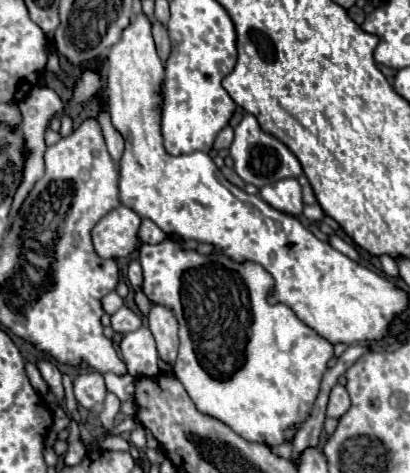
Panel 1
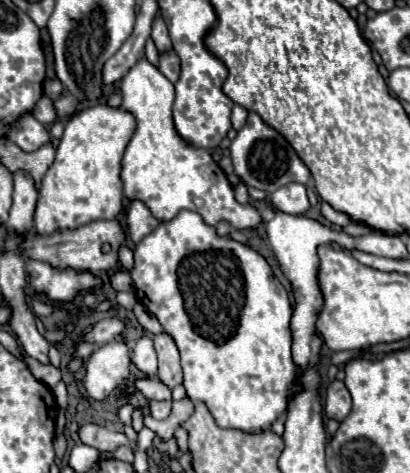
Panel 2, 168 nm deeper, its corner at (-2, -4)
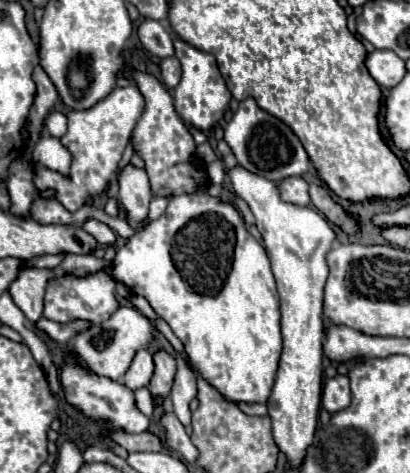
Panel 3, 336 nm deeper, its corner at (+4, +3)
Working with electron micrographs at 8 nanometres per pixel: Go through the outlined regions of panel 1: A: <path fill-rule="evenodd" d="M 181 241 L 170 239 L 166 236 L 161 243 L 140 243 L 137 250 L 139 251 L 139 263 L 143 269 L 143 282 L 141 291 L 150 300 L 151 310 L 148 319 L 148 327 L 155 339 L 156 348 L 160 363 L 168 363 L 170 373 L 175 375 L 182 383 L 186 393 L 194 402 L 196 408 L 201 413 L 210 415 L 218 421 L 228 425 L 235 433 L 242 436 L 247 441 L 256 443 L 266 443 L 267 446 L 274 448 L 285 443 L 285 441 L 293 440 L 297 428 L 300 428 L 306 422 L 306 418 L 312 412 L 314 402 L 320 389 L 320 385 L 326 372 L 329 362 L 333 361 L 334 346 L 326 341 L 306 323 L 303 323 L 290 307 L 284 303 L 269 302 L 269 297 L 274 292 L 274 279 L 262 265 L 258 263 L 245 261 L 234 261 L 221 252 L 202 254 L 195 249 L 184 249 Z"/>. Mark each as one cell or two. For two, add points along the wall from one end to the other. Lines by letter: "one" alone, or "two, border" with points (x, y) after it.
A: two, border (151, 304), (165, 306), (172, 313), (178, 326), (177, 355), (173, 364), (168, 367)

